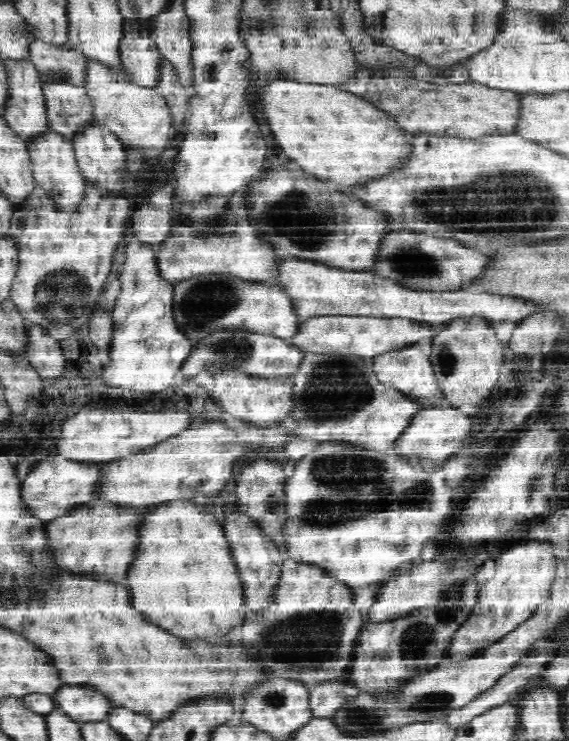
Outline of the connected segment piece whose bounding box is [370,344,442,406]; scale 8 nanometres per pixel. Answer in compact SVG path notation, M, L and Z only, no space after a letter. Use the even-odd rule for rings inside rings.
M419 344L372 355L370 363L380 382L393 386L404 393L420 397L426 406L436 406L440 402L442 394L433 371L430 355L428 356Z

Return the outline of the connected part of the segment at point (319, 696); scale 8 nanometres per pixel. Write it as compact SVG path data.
M320 682L311 686L311 708L314 718L334 717L350 698L358 696L354 684L348 682Z

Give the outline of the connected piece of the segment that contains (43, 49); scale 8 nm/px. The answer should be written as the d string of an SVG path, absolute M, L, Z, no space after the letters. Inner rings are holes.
M32 41L29 60L38 69L43 84L65 81L74 86L85 87L88 82L91 60L86 54L70 46Z

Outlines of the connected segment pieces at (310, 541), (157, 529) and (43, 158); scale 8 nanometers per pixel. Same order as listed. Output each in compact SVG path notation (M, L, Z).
M325 442L320 445L314 452L310 452L304 456L304 460L297 464L296 474L294 478L288 482L289 499L289 521L286 524L286 534L289 535L289 546L285 550L285 557L302 559L311 563L318 563L325 566L334 576L341 579L342 582L350 586L364 586L382 578L390 578L390 574L394 574L394 570L398 570L398 566L410 566L411 563L420 562L420 554L426 548L426 542L430 542L440 530L442 530L442 522L446 522L450 510L452 510L452 494L450 488L446 488L446 480L438 474L428 474L426 480L420 480L416 474L412 474L412 466L404 460L399 459L399 454L393 452L372 452L372 450L364 448L362 445L342 444L341 442Z
M191 501L160 503L148 510L142 526L142 552L132 562L126 585L132 593L133 607L144 612L146 620L168 631L182 641L231 639L245 625L245 582L237 567L233 546L226 537L226 528L210 509Z
M51 131L29 148L37 186L49 196L56 211L67 214L79 212L85 202L87 182L82 169L78 166L79 160L76 158L74 145L58 133Z

